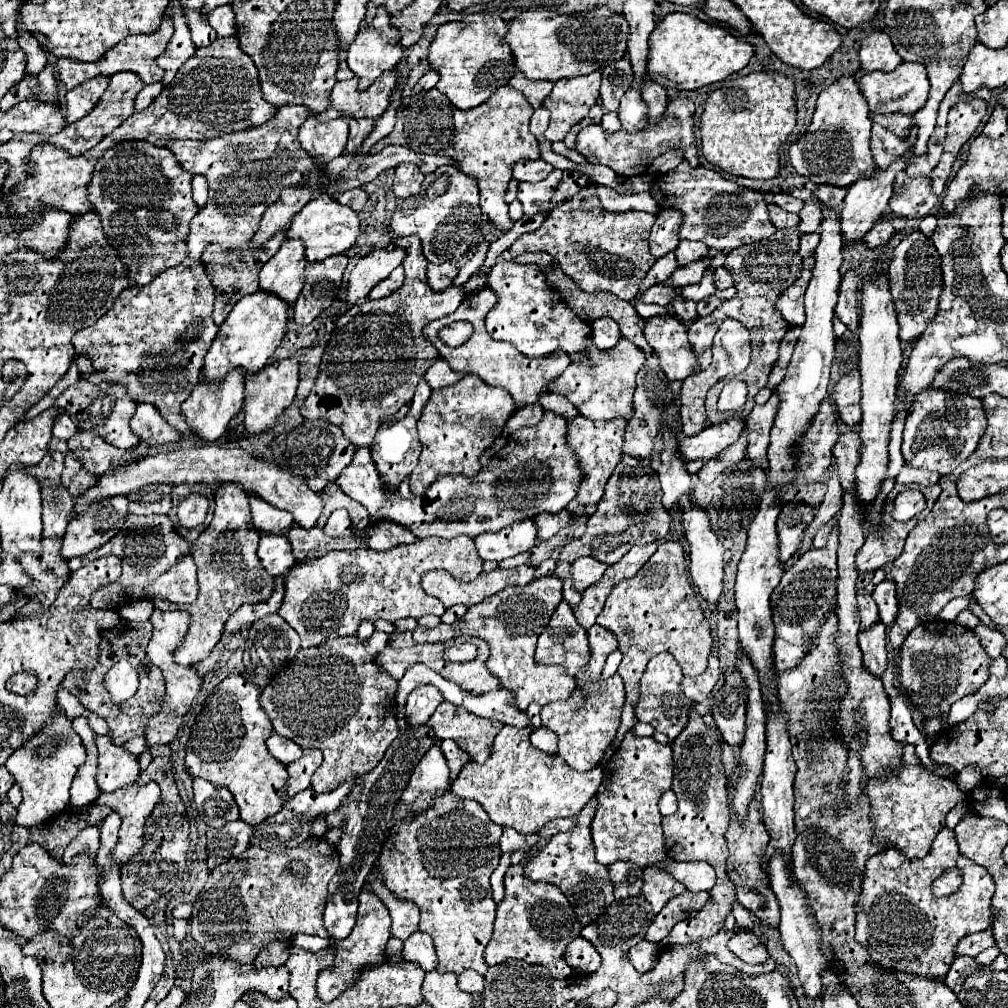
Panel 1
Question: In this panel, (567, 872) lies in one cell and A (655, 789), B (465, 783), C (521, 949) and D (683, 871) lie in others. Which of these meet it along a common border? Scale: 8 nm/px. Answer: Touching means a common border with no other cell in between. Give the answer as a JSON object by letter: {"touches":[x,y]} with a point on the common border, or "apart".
{"A":{"touches":[590,836]},"B":{"touches":[585,805]},"C":{"touches":[559,890]},"D":"apart"}

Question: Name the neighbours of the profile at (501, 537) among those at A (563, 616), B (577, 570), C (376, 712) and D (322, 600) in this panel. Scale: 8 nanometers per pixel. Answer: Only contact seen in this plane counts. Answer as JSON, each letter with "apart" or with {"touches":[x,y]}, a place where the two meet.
{"A":"apart","B":"apart","C":"apart","D":{"touches":[476,549]}}

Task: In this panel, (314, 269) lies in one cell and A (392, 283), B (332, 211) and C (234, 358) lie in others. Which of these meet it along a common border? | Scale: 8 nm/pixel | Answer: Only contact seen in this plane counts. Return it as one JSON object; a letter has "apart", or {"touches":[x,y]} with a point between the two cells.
{"A":"apart","B":{"touches":[327,257]},"C":{"touches":[290,312]}}

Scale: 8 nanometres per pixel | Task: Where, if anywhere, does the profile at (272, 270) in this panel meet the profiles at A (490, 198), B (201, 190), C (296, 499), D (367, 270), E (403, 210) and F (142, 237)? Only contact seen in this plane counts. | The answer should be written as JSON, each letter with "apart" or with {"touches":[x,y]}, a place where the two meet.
{"A":"apart","B":"apart","C":"apart","D":"apart","E":"apart","F":"apart"}

